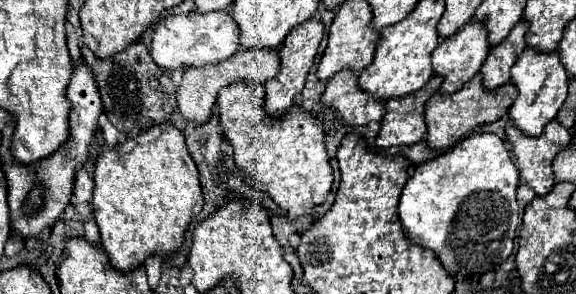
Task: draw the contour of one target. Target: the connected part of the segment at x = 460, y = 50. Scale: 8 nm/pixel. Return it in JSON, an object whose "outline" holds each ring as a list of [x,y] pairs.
{"outline":[[[476,20],[476,22],[468,22],[466,26],[462,26],[452,38],[446,38],[432,54],[432,66],[434,66],[434,74],[440,74],[444,78],[442,86],[440,86],[440,92],[442,94],[450,94],[450,92],[456,92],[460,90],[470,78],[474,78],[488,52],[490,52],[490,42],[488,42],[488,30]]]}

